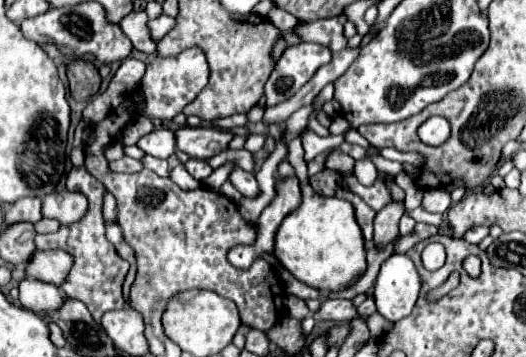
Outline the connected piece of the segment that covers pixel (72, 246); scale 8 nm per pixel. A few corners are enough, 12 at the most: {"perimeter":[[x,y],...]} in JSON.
{"perimeter":[[85,167],[71,169],[67,191],[89,209],[37,249],[73,257],[61,291],[99,321],[123,309],[129,263],[105,239],[103,191]]}

